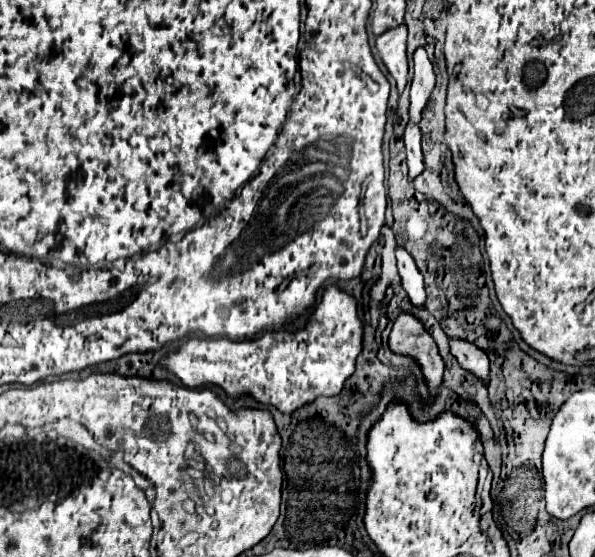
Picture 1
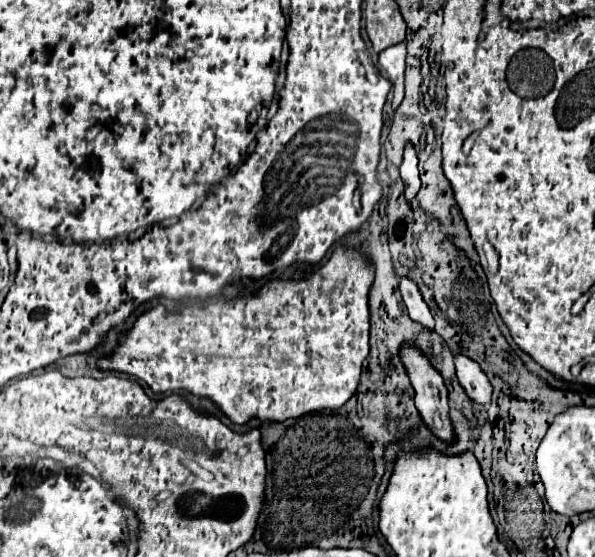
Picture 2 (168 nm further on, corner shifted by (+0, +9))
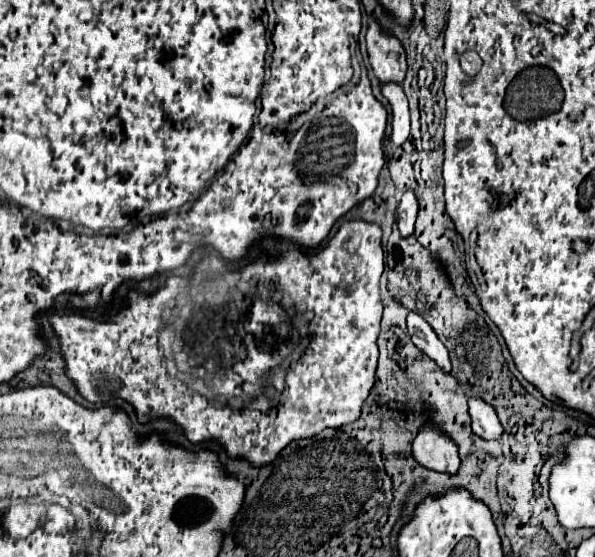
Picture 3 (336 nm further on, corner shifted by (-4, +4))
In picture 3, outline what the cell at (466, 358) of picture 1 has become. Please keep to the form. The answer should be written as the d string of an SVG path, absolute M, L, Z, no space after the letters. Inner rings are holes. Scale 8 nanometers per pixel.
M469 398L469 414L473 420L473 432L479 434L485 440L499 438L503 432L503 426L499 424L497 412L491 404L487 404L481 398Z

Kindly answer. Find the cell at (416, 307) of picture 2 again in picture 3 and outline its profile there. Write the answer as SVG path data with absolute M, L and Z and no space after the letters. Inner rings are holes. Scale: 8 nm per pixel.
M409 312L409 316L407 316L407 330L411 334L411 340L427 356L431 356L431 360L435 360L437 364L441 364L441 368L445 368L445 372L451 370L447 348L443 346L443 342L435 334L435 330L427 324L427 320L419 312Z

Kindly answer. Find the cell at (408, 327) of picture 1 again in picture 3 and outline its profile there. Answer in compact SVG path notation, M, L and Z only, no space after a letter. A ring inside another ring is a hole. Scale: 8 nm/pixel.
M427 420L413 440L413 456L419 464L437 472L457 472L459 470L459 448L453 438L441 428L441 424Z

